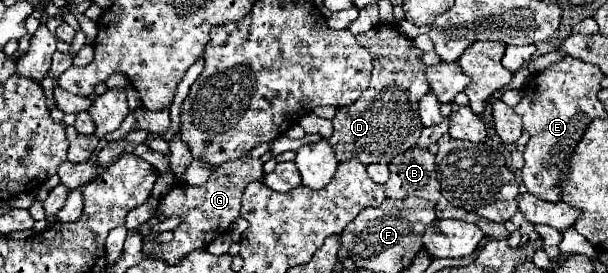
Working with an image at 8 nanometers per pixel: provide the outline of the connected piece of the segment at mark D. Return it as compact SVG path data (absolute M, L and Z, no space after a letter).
M377 25L371 31L359 33L357 43L367 47L373 59L373 75L369 89L349 107L339 107L333 117L333 135L327 139L339 163L359 159L363 165L389 163L395 155L413 147L421 135L417 101L429 91L425 65L419 61L421 51L411 47L393 25Z

